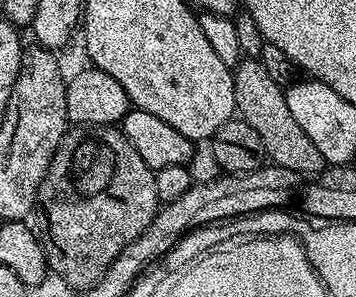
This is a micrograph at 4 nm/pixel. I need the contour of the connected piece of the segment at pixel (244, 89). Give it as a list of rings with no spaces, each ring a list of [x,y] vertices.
[[[258,57],[241,58],[240,64],[233,70],[232,80],[234,81],[234,97],[239,118],[248,123],[250,129],[254,129],[254,133],[258,133],[258,137],[262,137],[264,154],[275,166],[294,171],[300,177],[304,177],[304,175],[306,175],[305,177],[315,177],[325,170],[326,164],[322,153],[318,153],[314,141],[310,141],[310,137],[306,137],[306,132],[299,127],[298,121],[294,121],[294,116],[290,114],[290,108],[286,105],[284,96],[285,88],[280,87],[278,81],[274,81],[274,77],[270,77],[270,73],[266,73],[266,65],[261,59]]]

